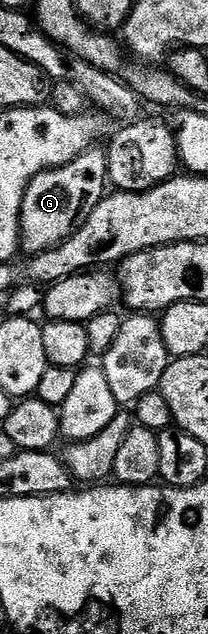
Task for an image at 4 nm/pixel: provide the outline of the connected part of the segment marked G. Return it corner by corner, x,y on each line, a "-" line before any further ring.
92,146
73,162
48,168
35,175
25,190
19,211
19,248
27,256
61,246
93,214
107,194
109,181
106,149

